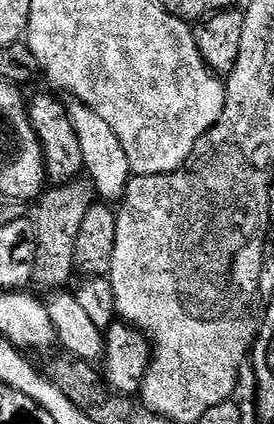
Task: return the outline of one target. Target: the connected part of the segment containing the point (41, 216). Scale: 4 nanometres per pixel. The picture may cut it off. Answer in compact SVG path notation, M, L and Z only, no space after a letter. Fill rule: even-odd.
M76 179L64 185L51 185L38 198L34 206L35 234L37 235L37 251L35 252L34 284L46 291L59 291L76 272L75 252L77 251L77 231L81 231L81 223L89 207L96 204L97 194L94 185L87 179Z

